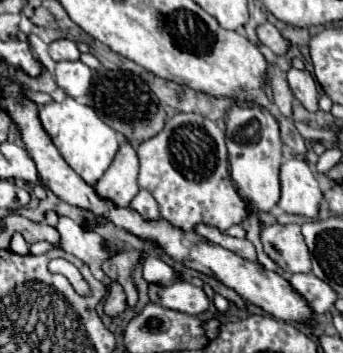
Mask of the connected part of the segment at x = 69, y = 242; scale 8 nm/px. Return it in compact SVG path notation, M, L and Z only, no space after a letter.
M62 216L58 220L58 234L60 240L58 244L50 244L50 242L36 242L30 246L30 254L46 254L52 248L62 248L68 254L74 254L76 258L84 260L90 268L90 272L101 280L105 286L110 288L112 281L107 279L106 274L100 270L100 260L108 260L112 256L112 252L106 248L106 242L100 234L96 232L86 232L80 228L78 222Z

